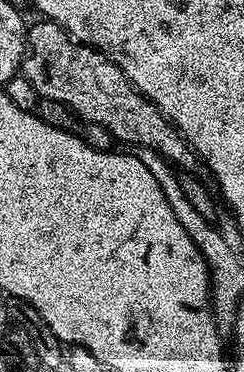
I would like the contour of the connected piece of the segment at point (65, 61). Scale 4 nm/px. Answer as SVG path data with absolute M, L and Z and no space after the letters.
M37 19L37 22L28 26L25 35L25 57L21 60L20 76L35 87L38 98L46 97L55 99L55 103L63 103L76 117L82 117L84 121L99 123L107 127L114 142L126 141L129 147L142 145L151 151L155 151L164 157L170 165L178 170L196 170L199 158L193 148L187 143L185 136L174 127L171 121L161 114L159 107L151 103L146 97L130 83L124 71L114 63L113 58L91 45L85 45L82 41L74 41L63 27L48 19Z

